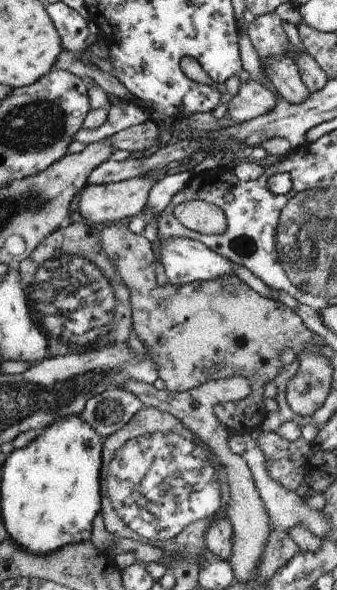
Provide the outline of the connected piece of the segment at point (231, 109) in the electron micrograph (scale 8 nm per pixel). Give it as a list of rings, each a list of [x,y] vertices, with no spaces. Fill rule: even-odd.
[[[251,78],[240,85],[236,96],[226,100],[228,101],[226,114],[239,123],[267,115],[276,108],[277,102],[276,95],[270,89],[266,89],[262,83]]]

